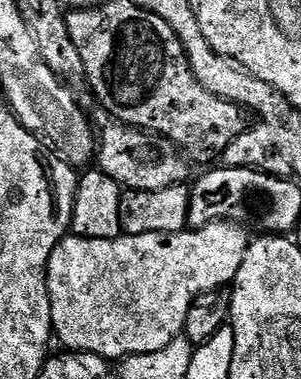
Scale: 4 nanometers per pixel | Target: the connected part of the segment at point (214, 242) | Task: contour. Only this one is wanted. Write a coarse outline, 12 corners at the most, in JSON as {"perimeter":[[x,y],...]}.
{"perimeter":[[67,235],[46,278],[65,348],[111,359],[183,336],[250,235]]}

